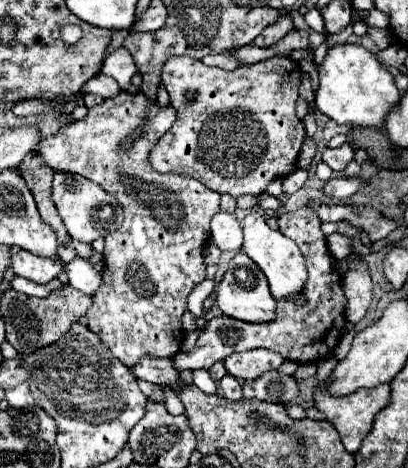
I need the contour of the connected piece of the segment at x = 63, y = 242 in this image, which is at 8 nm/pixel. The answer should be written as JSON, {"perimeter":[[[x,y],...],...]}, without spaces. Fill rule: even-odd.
{"perimeter":[[[32,151],[30,155],[24,157],[24,161],[16,167],[20,177],[26,181],[28,189],[32,191],[34,195],[34,201],[38,205],[38,211],[40,211],[40,217],[50,223],[50,227],[54,227],[54,231],[58,231],[60,235],[60,259],[64,263],[72,261],[76,255],[72,253],[68,245],[68,235],[66,235],[66,229],[64,229],[64,223],[52,203],[52,193],[50,193],[50,187],[52,187],[52,175],[54,171],[44,163],[44,159]],[[66,253],[66,255],[64,255]]]}

